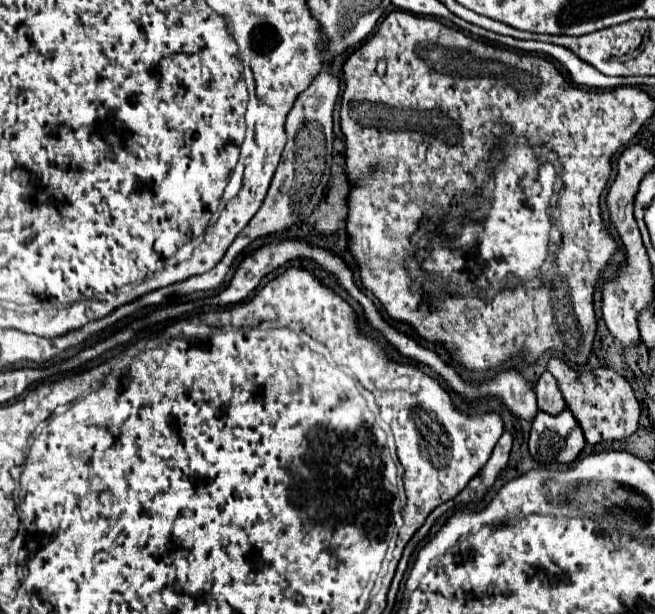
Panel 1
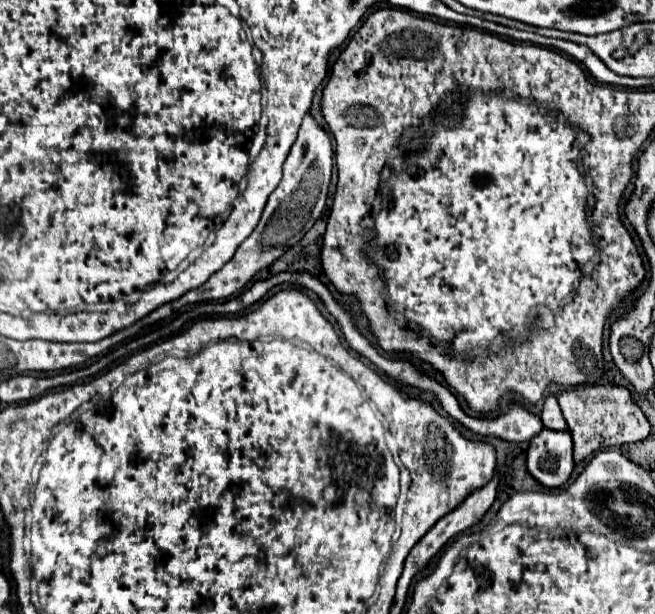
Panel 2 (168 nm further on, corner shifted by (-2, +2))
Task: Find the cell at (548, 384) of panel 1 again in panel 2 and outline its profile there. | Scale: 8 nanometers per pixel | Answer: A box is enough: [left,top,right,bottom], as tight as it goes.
[542,395,566,431]

